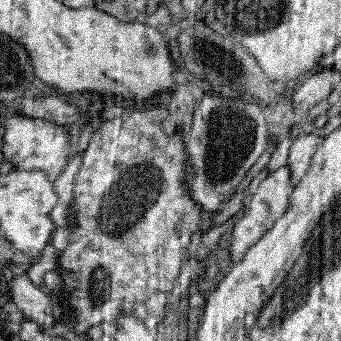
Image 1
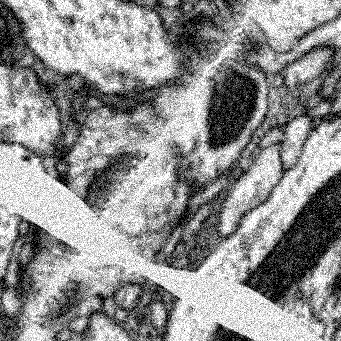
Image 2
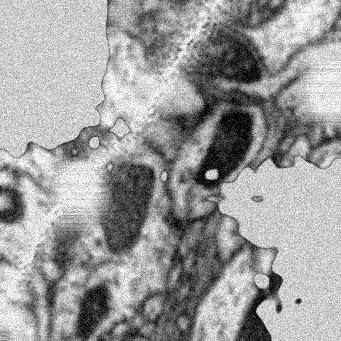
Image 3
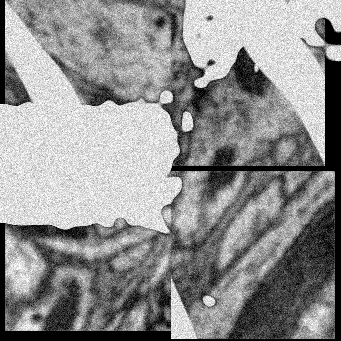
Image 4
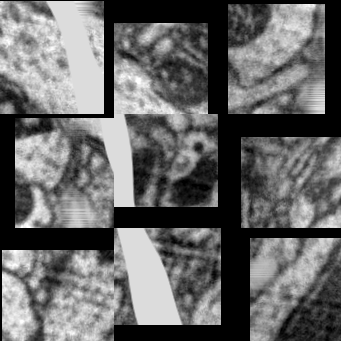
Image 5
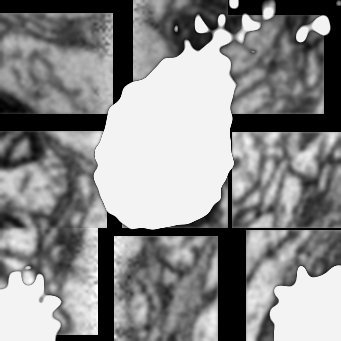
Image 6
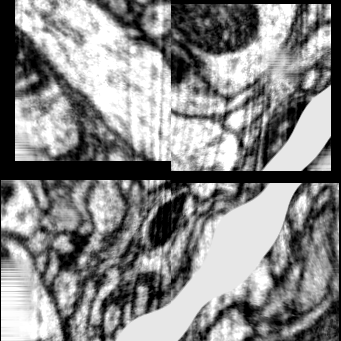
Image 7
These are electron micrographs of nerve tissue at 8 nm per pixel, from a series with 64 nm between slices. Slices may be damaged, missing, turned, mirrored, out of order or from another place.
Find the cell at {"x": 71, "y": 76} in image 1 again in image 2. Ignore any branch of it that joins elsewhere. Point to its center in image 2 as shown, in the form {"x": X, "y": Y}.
{"x": 71, "y": 26}

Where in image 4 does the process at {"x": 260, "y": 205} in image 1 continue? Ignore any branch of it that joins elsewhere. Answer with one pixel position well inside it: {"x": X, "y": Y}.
{"x": 265, "y": 207}

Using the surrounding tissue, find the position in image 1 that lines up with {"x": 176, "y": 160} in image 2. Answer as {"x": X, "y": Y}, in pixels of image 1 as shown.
{"x": 175, "y": 204}

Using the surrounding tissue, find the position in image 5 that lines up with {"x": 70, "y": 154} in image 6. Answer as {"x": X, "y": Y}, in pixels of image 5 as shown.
{"x": 74, "y": 132}

